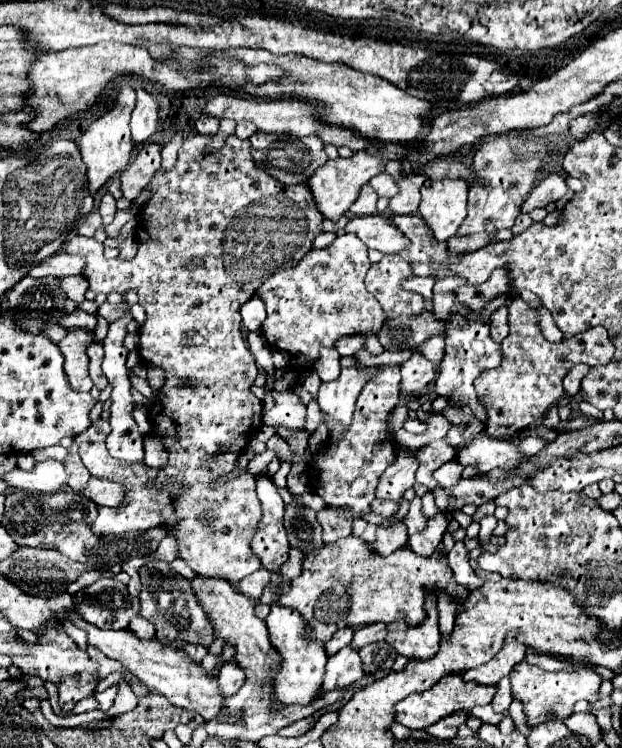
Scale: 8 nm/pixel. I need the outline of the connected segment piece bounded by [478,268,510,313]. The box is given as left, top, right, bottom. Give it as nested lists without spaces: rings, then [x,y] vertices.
[[[503,268],[495,269],[488,281],[484,281],[480,287],[480,297],[484,297],[486,303],[492,303],[492,313],[506,303],[508,299],[508,290],[510,289],[510,282],[507,272]]]

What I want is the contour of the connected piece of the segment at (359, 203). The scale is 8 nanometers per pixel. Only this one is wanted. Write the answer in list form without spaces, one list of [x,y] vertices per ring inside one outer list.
[[[364,185],[358,199],[352,203],[350,213],[360,215],[360,217],[362,215],[374,215],[374,213],[378,213],[376,211],[376,201],[378,201],[378,195],[374,193],[374,189],[370,185]]]

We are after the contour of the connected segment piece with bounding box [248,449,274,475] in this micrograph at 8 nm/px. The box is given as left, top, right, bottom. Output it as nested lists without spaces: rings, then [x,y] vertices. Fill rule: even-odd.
[[[264,451],[264,453],[260,453],[260,455],[256,455],[256,457],[252,457],[250,459],[250,463],[248,463],[248,473],[252,473],[252,475],[258,475],[260,471],[266,471],[266,467],[268,467],[268,463],[274,459],[274,453],[272,451]]]

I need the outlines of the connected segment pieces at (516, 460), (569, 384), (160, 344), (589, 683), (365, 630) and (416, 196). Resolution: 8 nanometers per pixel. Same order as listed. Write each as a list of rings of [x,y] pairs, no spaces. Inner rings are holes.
[[[480,433],[476,439],[472,439],[468,445],[464,445],[456,453],[456,461],[460,465],[474,465],[480,473],[488,473],[496,467],[500,469],[512,469],[526,461],[524,455],[518,453],[518,447],[504,441],[488,437],[486,433]]]
[[[580,363],[580,365],[576,365],[574,369],[570,369],[568,371],[568,375],[564,377],[564,391],[566,391],[566,395],[568,397],[572,397],[572,395],[576,395],[578,393],[578,389],[580,389],[580,383],[582,383],[582,379],[586,377],[586,373],[588,373],[588,365],[584,365],[584,363]]]
[[[194,133],[186,137],[174,167],[154,173],[150,181],[152,197],[138,213],[138,251],[131,260],[124,261],[120,257],[106,259],[102,253],[102,243],[78,233],[74,233],[64,245],[66,253],[82,255],[86,259],[82,277],[88,281],[90,291],[108,295],[138,289],[140,305],[146,309],[146,323],[138,331],[138,353],[146,365],[158,365],[166,371],[166,385],[150,409],[150,419],[154,433],[164,437],[164,443],[170,451],[170,461],[164,469],[156,471],[148,469],[144,463],[126,463],[110,457],[106,449],[106,435],[111,427],[102,419],[92,421],[84,433],[74,437],[74,443],[78,445],[82,463],[94,477],[108,477],[128,485],[126,503],[115,508],[98,507],[98,517],[92,525],[96,535],[122,535],[162,525],[170,533],[176,534],[180,545],[178,557],[182,557],[190,569],[194,569],[198,575],[222,577],[230,585],[236,585],[240,579],[260,569],[260,559],[252,553],[250,543],[262,517],[252,475],[244,471],[238,479],[226,485],[216,485],[224,473],[234,469],[240,451],[248,447],[260,423],[260,399],[250,391],[250,385],[256,379],[256,361],[242,335],[240,305],[244,305],[244,301],[248,301],[248,297],[252,297],[252,293],[256,293],[256,289],[272,273],[296,265],[312,249],[314,237],[322,233],[320,225],[324,217],[320,217],[320,213],[316,213],[316,205],[312,205],[308,183],[280,185],[262,169],[256,169],[248,141],[228,135],[226,143],[218,151],[206,153],[210,143],[212,135],[204,137]],[[176,373],[178,377],[182,375],[180,383],[176,381]],[[204,509],[212,509],[214,519],[210,525],[200,525],[196,519]]]
[[[520,663],[510,673],[510,684],[512,697],[520,700],[524,705],[524,712],[527,716],[526,724],[530,729],[536,725],[552,720],[544,718],[548,712],[554,711],[555,718],[564,721],[568,715],[572,715],[572,705],[580,699],[586,699],[590,703],[596,701],[596,691],[600,687],[600,675],[592,671],[590,667],[576,667],[576,671],[560,671],[560,673],[546,673],[536,665]]]
[[[376,623],[376,625],[364,625],[360,629],[354,631],[354,639],[352,639],[352,647],[362,649],[368,643],[376,643],[382,641],[388,633],[388,625],[386,623]]]
[[[420,173],[414,175],[406,175],[402,179],[398,179],[398,189],[400,193],[396,197],[390,199],[388,207],[394,215],[414,215],[418,213],[418,205],[420,205],[420,190],[423,186],[429,186],[431,180]]]

